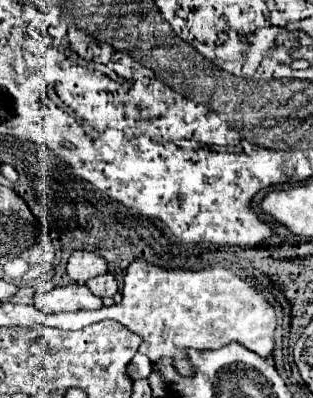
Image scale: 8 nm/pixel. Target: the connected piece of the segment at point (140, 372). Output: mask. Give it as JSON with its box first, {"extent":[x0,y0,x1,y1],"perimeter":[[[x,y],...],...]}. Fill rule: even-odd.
{"extent":[127,352,153,380],"perimeter":[[[139,352],[135,354],[131,362],[129,362],[129,366],[127,366],[127,374],[133,376],[133,380],[148,378],[151,370],[153,370],[151,360]]]}

